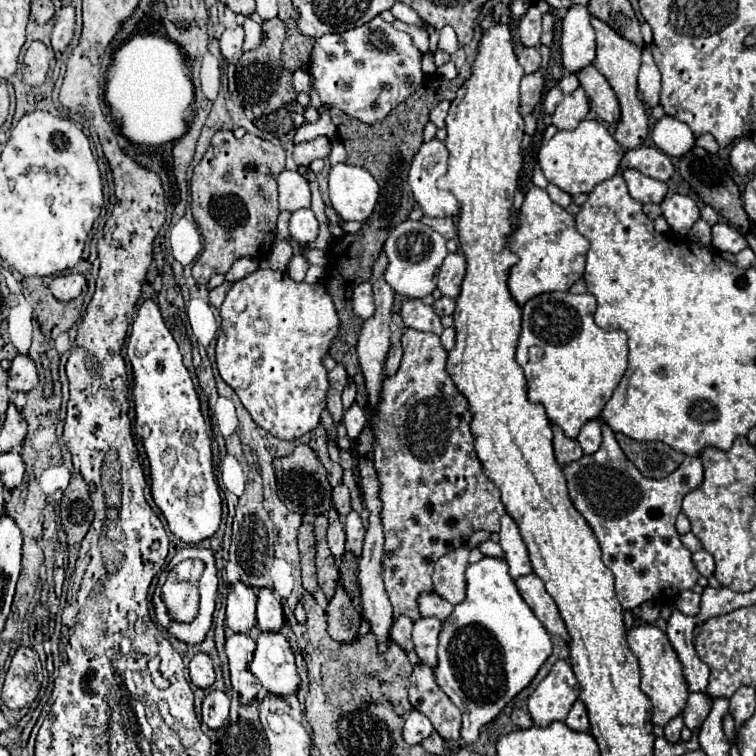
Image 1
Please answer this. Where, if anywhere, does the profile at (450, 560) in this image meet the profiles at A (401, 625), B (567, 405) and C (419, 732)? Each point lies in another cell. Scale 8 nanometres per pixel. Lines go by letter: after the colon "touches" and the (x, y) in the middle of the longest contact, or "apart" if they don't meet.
A: apart
B: apart
C: apart

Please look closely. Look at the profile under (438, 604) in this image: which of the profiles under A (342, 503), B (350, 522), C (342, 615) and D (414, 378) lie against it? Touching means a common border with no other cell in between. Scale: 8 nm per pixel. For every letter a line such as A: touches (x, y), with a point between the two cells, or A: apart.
A: apart
B: apart
C: apart
D: touches (418, 602)

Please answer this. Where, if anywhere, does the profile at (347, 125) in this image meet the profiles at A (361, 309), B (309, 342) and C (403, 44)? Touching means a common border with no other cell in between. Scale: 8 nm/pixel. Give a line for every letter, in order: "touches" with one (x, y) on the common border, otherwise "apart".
A: touches (352, 306)
B: touches (336, 312)
C: touches (380, 121)

